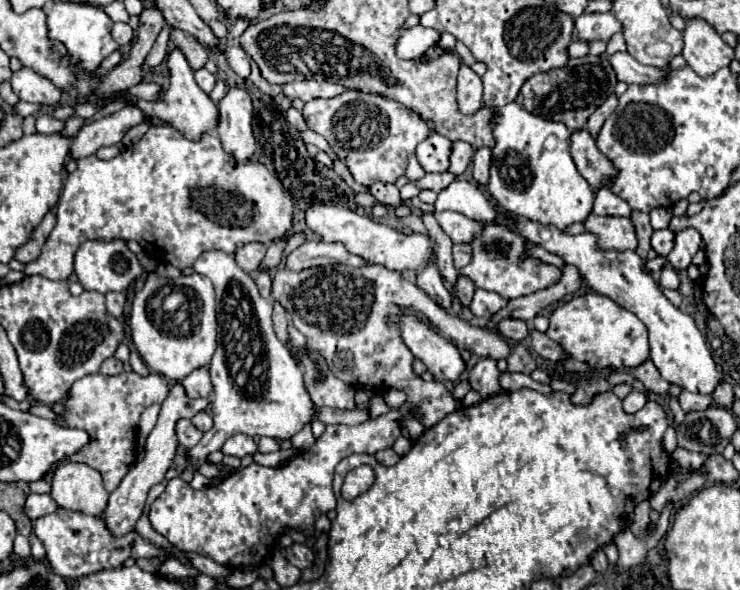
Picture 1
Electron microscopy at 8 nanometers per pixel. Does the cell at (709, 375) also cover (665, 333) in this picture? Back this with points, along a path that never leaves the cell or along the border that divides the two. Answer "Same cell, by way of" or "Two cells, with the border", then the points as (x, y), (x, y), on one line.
Same cell, by way of (680, 345)

